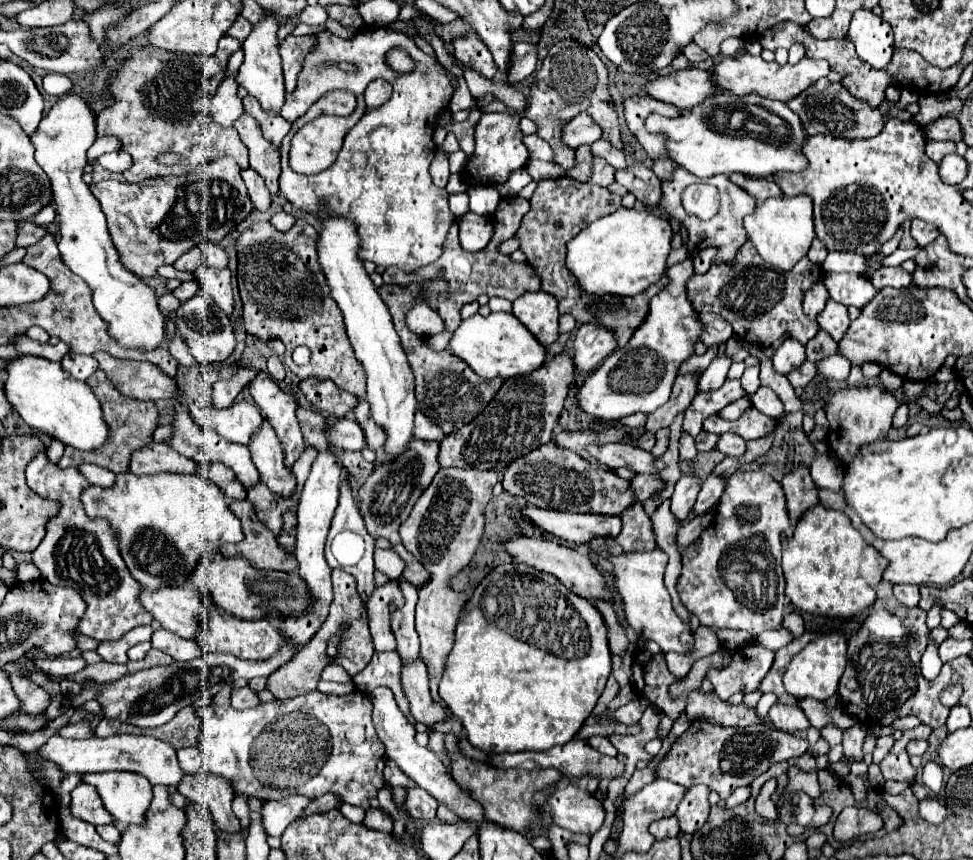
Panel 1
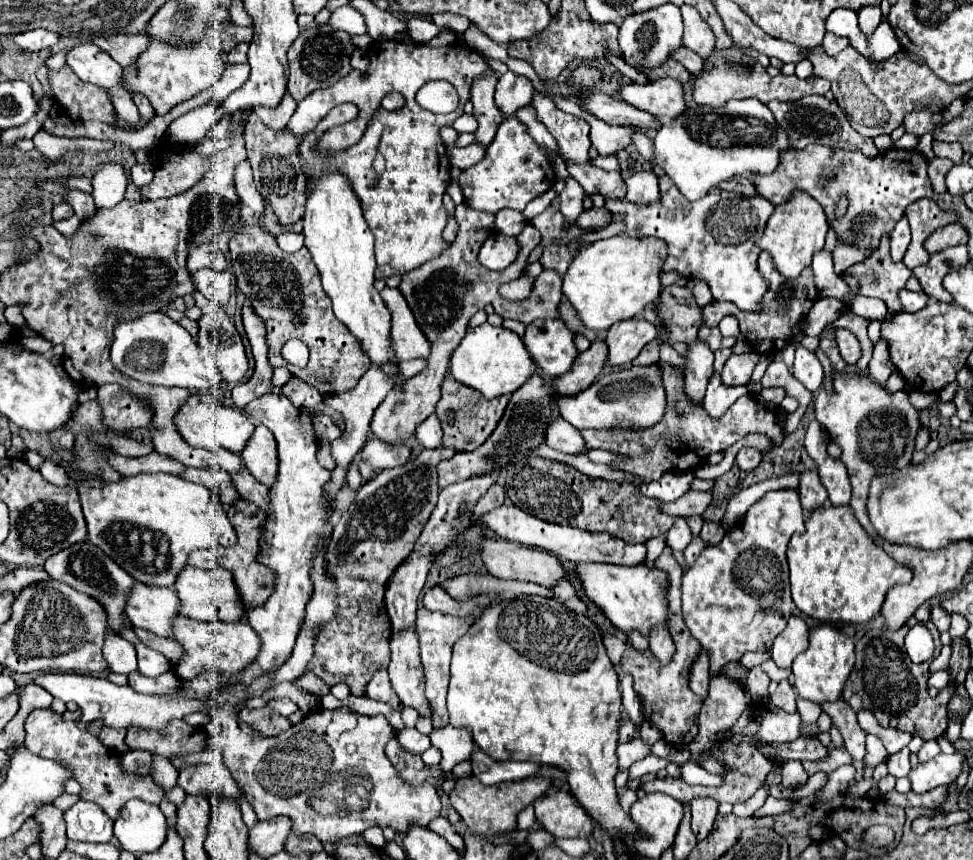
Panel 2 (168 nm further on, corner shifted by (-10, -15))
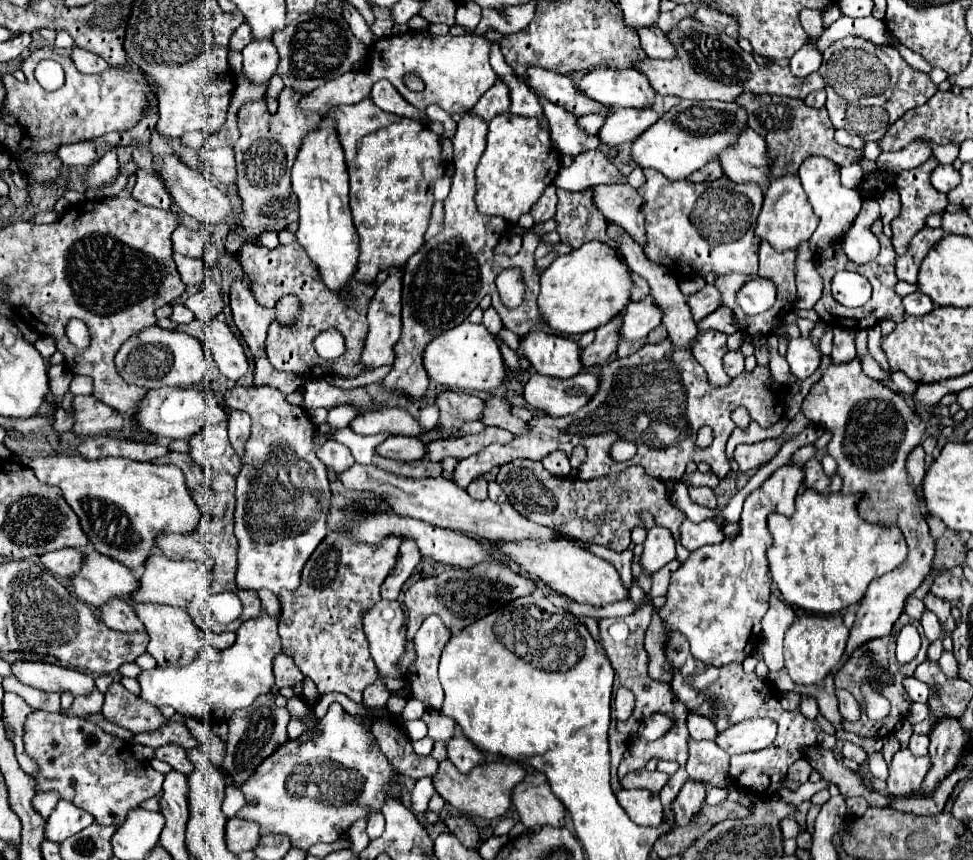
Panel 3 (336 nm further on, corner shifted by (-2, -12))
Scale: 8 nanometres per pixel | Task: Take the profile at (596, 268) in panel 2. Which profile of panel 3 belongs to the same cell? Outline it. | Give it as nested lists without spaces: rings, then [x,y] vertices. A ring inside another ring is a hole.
[[[586,242],[570,254],[558,256],[540,278],[538,306],[544,322],[566,336],[580,336],[604,326],[630,304],[634,280],[618,252],[602,242]]]

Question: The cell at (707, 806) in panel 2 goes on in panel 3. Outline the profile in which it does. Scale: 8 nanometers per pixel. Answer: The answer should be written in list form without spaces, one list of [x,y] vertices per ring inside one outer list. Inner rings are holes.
[[[686,782],[680,790],[680,794],[676,796],[672,810],[676,814],[676,824],[680,828],[684,828],[684,824],[690,824],[692,816],[700,812],[702,804],[706,798],[706,788],[700,782]]]

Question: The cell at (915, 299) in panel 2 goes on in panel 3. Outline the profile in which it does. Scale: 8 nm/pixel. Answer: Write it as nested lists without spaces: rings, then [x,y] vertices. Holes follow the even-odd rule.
[[[912,292],[912,294],[904,296],[902,302],[904,302],[904,308],[906,308],[906,314],[920,316],[920,314],[928,314],[928,312],[934,310],[934,302],[922,292]]]

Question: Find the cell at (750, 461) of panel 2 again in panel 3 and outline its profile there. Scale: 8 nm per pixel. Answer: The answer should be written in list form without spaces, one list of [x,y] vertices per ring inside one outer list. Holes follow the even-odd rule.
[[[780,438],[762,440],[756,444],[740,444],[734,450],[734,460],[736,460],[740,472],[748,472],[752,468],[766,464],[770,458],[774,458],[782,444],[784,444],[784,440],[780,440]]]

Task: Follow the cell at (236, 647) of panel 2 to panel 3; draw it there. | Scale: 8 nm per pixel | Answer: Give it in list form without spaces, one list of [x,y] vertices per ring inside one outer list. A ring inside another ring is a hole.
[[[134,604],[136,614],[140,614],[140,620],[144,620],[144,626],[150,636],[148,652],[156,658],[160,668],[168,666],[188,666],[192,660],[196,660],[200,648],[212,646],[218,650],[226,650],[236,642],[234,632],[212,632],[212,630],[200,630],[190,614],[184,608],[168,608],[168,606],[158,606],[158,604]]]

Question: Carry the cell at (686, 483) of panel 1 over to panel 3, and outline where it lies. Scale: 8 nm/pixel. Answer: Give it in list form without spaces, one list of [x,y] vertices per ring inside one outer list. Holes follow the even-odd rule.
[[[658,526],[650,528],[642,552],[642,566],[648,570],[648,574],[660,570],[674,558],[676,558],[676,548],[672,532],[668,528],[658,528]]]

